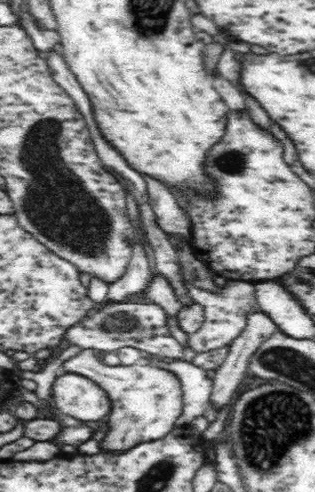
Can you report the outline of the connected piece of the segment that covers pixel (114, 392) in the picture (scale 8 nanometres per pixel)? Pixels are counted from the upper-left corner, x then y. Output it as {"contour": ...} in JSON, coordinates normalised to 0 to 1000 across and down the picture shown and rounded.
{"contour":[[[298,709],[260,713],[200,738],[194,758],[257,762],[327,791],[352,813],[346,868],[317,898],[327,917],[403,917],[435,900],[492,896],[556,872],[565,848],[581,839],[578,785],[552,756],[444,734],[425,742],[333,742]]]}

